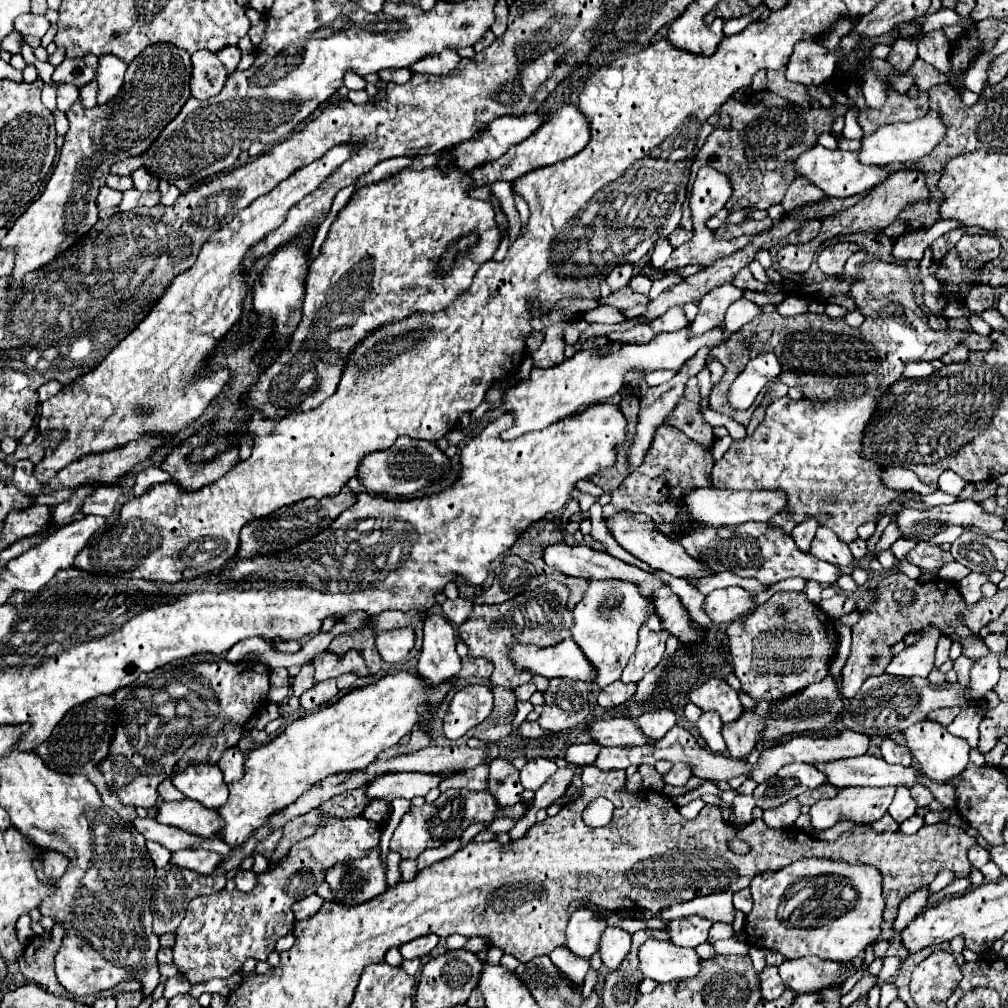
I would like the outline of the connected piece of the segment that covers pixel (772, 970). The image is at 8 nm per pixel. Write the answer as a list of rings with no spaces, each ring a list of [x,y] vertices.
[[[775,965],[765,967],[759,977],[761,977],[761,991],[763,991],[763,999],[765,1001],[773,1001],[773,999],[779,999],[783,995],[785,985],[783,985]]]

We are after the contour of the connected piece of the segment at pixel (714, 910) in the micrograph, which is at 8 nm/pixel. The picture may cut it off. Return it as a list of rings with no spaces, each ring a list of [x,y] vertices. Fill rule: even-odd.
[[[731,891],[695,897],[693,901],[677,903],[673,907],[663,909],[659,919],[661,921],[671,921],[671,919],[687,917],[687,915],[701,915],[701,917],[707,917],[709,921],[713,921],[713,923],[719,921],[719,923],[729,923],[731,925],[735,921],[735,907],[733,907],[731,897],[733,897]]]

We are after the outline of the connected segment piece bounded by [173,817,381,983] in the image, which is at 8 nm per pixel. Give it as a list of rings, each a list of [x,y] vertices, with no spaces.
[[[325,817],[315,835],[293,845],[289,857],[285,857],[275,869],[267,869],[259,875],[251,893],[231,891],[195,897],[177,929],[177,941],[173,947],[173,961],[179,973],[191,983],[205,983],[215,977],[231,977],[241,971],[249,957],[265,961],[277,939],[291,933],[291,925],[295,923],[291,905],[315,893],[319,883],[325,881],[325,871],[335,861],[359,859],[367,849],[379,845],[379,839],[381,827],[365,817]]]

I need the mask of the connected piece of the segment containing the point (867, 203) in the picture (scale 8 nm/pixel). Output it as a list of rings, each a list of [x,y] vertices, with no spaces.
[[[899,171],[891,177],[887,177],[883,183],[879,183],[855,207],[847,209],[835,217],[825,219],[821,233],[829,233],[831,237],[835,237],[835,235],[849,235],[849,233],[859,233],[859,231],[869,231],[869,229],[885,229],[903,211],[903,207],[907,207],[911,201],[921,201],[921,199],[927,199],[927,185],[923,185],[923,177],[919,177],[919,173]]]

